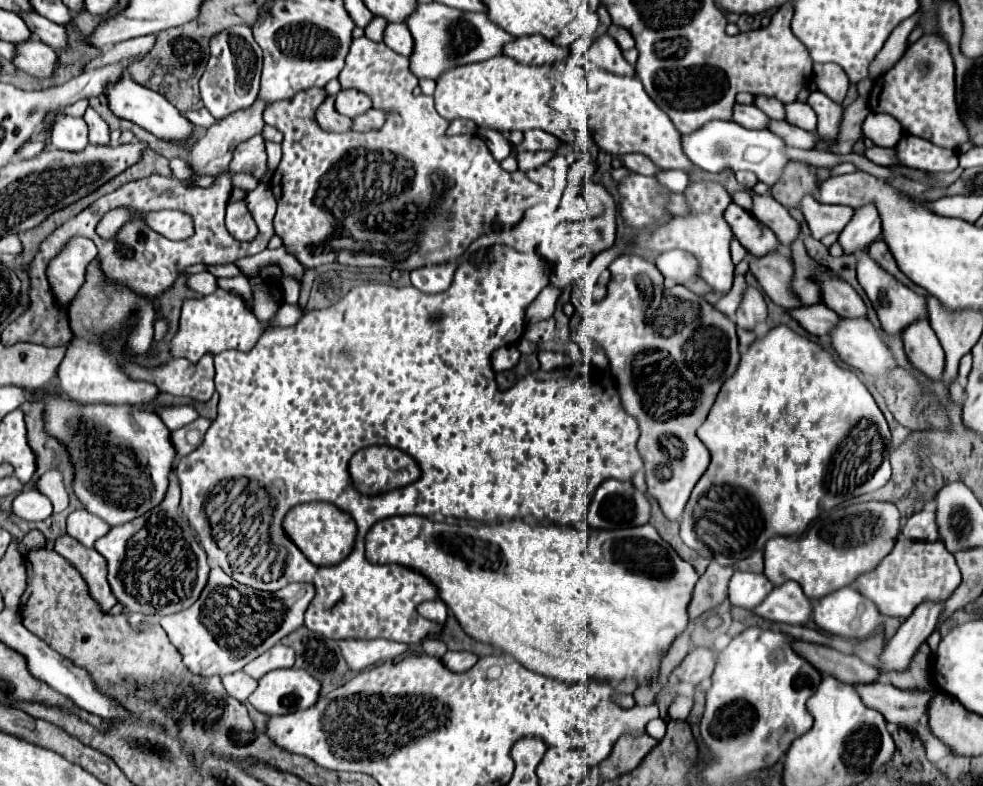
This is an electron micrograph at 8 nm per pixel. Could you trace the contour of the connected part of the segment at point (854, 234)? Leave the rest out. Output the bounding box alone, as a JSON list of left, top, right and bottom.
[839,203,881,253]

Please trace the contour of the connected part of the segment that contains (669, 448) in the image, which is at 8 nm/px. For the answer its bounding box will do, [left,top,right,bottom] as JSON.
[591,255,739,521]

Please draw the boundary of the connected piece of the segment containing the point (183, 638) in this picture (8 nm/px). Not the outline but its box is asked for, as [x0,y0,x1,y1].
[161,567,315,677]

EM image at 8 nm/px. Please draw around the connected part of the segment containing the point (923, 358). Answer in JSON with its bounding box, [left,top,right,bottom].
[903,317,945,379]

